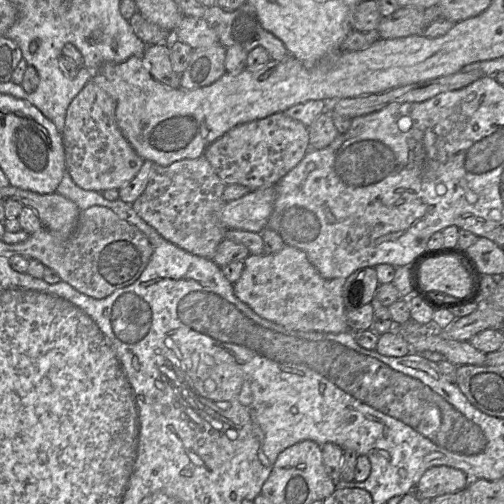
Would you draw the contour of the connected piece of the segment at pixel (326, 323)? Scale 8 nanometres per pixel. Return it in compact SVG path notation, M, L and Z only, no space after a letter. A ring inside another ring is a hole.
M285 245L276 253L249 254L243 263L242 274L233 283L233 290L237 298L260 317L299 331L338 334L349 330L347 310L343 301L343 287L346 279L323 278L302 250Z

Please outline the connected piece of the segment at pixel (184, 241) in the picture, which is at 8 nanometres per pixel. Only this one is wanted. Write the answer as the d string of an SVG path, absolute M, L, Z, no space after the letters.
M203 155L175 161L168 166L154 164L145 190L131 205L165 240L191 254L212 260L227 232L220 221L226 203L223 199L225 187Z

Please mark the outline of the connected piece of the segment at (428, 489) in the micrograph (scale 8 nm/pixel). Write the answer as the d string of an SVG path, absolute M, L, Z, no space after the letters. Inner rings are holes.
M433 466L421 476L415 492L420 499L432 499L464 490L470 481L469 476L457 468Z

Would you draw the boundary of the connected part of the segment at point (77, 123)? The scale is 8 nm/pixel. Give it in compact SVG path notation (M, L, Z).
M98 74L93 75L67 109L62 131L66 171L84 190L119 190L137 175L144 163L122 134L115 113L116 101L98 84Z

